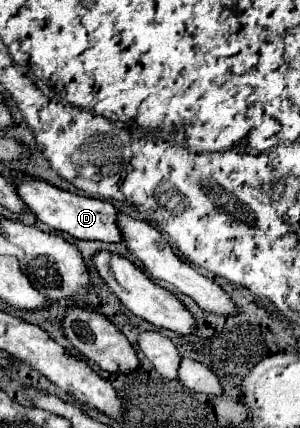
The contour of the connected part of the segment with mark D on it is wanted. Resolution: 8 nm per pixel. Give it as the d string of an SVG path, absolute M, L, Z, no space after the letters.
M20 178L18 182L18 194L24 196L26 206L36 214L36 218L44 224L48 224L52 230L60 230L70 234L76 240L100 240L100 242L122 242L122 232L120 226L116 226L116 216L118 210L98 198L88 198L88 196L78 196L66 190L60 190L44 180L32 180L32 178Z

